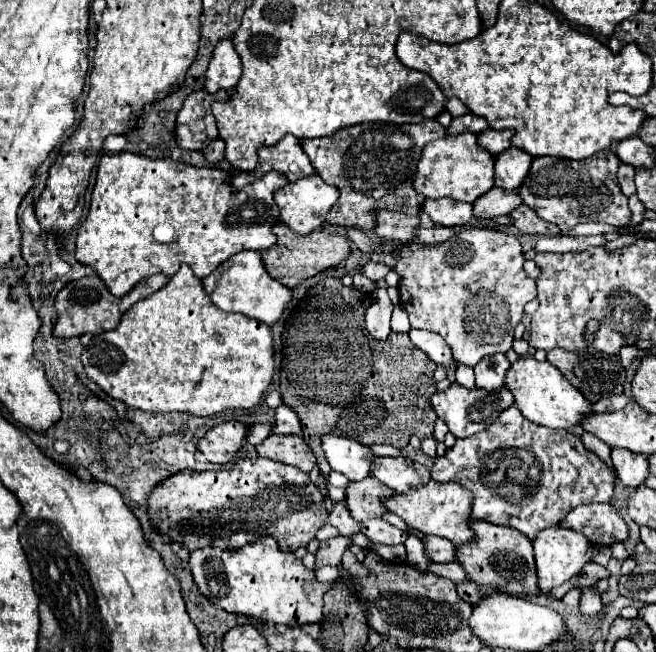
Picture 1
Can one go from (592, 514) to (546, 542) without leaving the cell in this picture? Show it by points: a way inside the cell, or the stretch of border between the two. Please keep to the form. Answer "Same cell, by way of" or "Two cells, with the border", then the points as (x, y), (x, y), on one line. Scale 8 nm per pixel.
Two cells, with the border (560, 524), (560, 526), (563, 527), (563, 529), (572, 529), (573, 531), (578, 531), (579, 533), (582, 533), (589, 540), (589, 543), (594, 547)

